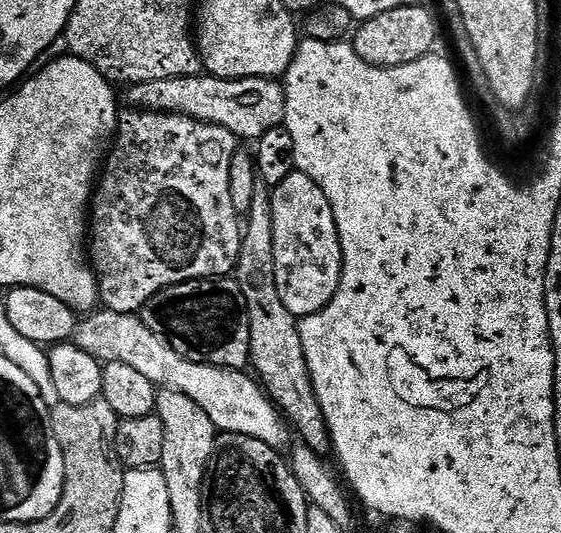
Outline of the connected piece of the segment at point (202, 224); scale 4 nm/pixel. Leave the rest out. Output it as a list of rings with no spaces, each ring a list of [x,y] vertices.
[[[149,111],[144,115],[146,117],[135,118],[129,129],[120,130],[104,162],[103,172],[100,174],[99,184],[91,202],[91,265],[95,270],[100,300],[106,305],[104,308],[111,313],[133,315],[144,310],[150,304],[148,301],[159,296],[164,289],[173,289],[176,285],[187,284],[188,281],[209,281],[212,277],[225,277],[228,273],[230,276],[236,270],[238,259],[241,258],[243,229],[239,224],[239,215],[231,203],[231,159],[239,152],[238,137],[218,125],[204,125],[201,121],[192,121],[189,117],[176,113]]]

